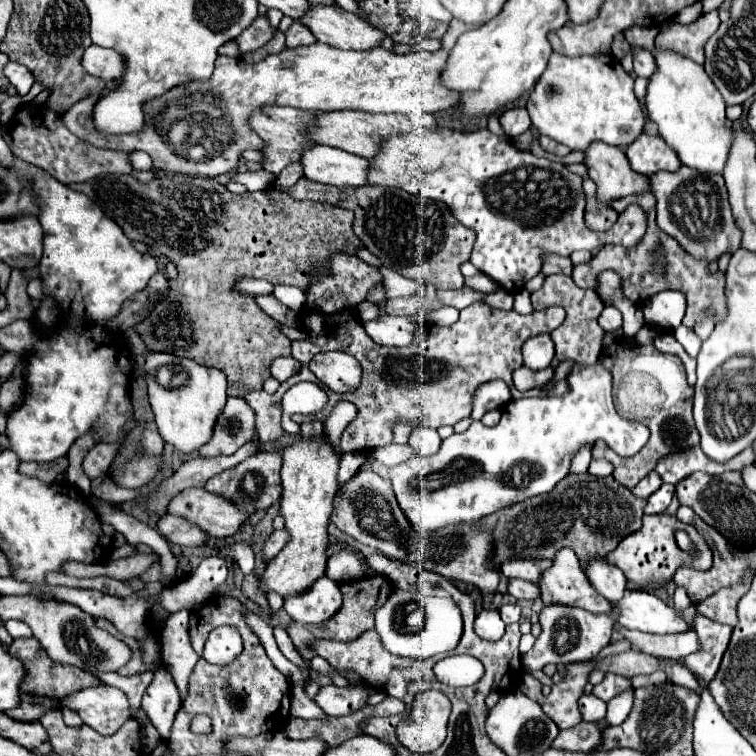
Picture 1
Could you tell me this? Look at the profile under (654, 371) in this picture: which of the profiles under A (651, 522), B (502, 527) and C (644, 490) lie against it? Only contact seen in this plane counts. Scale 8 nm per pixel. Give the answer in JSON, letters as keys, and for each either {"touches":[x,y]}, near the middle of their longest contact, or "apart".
{"A":"apart","B":{"touches":[620,483]},"C":{"touches":[642,478]}}

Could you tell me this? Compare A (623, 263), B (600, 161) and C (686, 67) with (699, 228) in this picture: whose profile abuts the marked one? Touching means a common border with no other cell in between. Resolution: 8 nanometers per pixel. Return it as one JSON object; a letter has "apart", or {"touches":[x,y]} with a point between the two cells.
{"A":{"touches":[672,236]},"B":{"touches":[650,184]},"C":{"touches":[701,172]}}

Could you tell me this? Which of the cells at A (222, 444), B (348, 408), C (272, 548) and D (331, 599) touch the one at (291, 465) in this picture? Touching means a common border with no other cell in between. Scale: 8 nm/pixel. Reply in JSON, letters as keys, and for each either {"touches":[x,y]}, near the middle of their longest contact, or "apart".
{"A":"apart","B":{"touches":[330,443]},"C":{"touches":[283,546]},"D":{"touches":[305,590]}}

